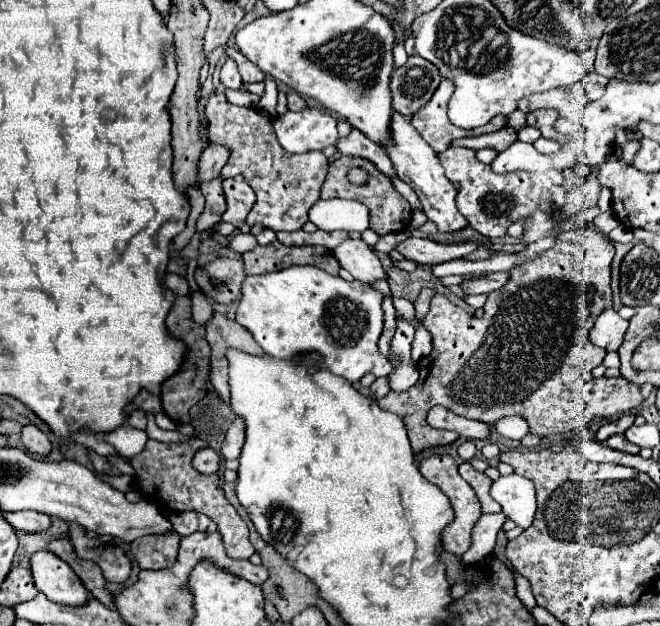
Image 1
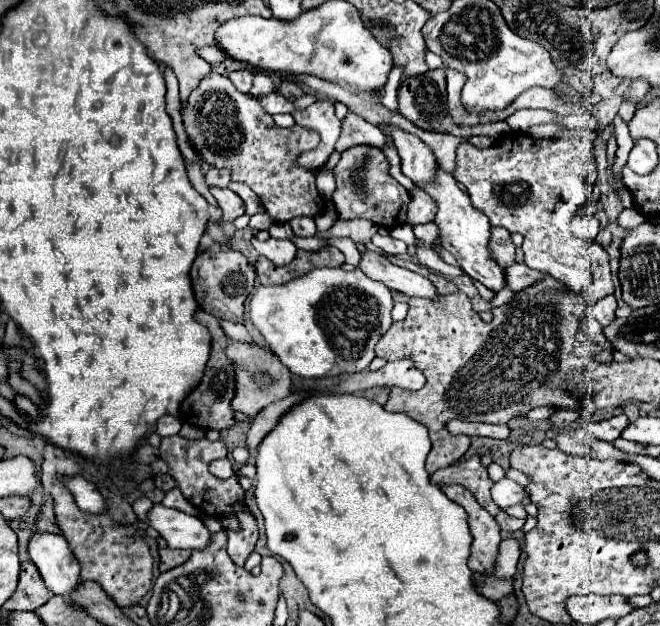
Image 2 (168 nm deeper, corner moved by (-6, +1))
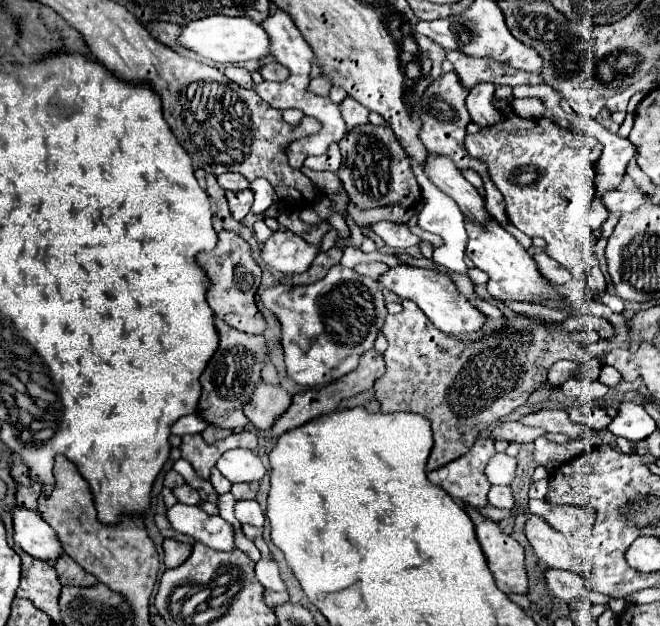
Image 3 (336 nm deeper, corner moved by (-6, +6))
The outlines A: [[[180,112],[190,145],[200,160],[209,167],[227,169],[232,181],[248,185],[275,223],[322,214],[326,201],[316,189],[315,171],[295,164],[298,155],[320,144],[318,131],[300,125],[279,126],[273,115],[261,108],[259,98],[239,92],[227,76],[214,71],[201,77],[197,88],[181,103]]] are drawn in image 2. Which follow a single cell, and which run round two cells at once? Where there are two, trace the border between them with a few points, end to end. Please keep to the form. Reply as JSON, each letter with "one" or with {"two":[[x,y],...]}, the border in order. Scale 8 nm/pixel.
{"A":"one"}

